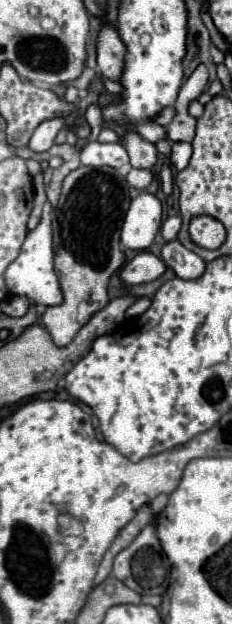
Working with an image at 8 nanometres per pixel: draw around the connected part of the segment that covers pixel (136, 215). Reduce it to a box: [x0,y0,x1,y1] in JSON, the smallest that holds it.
[121,192,163,250]

